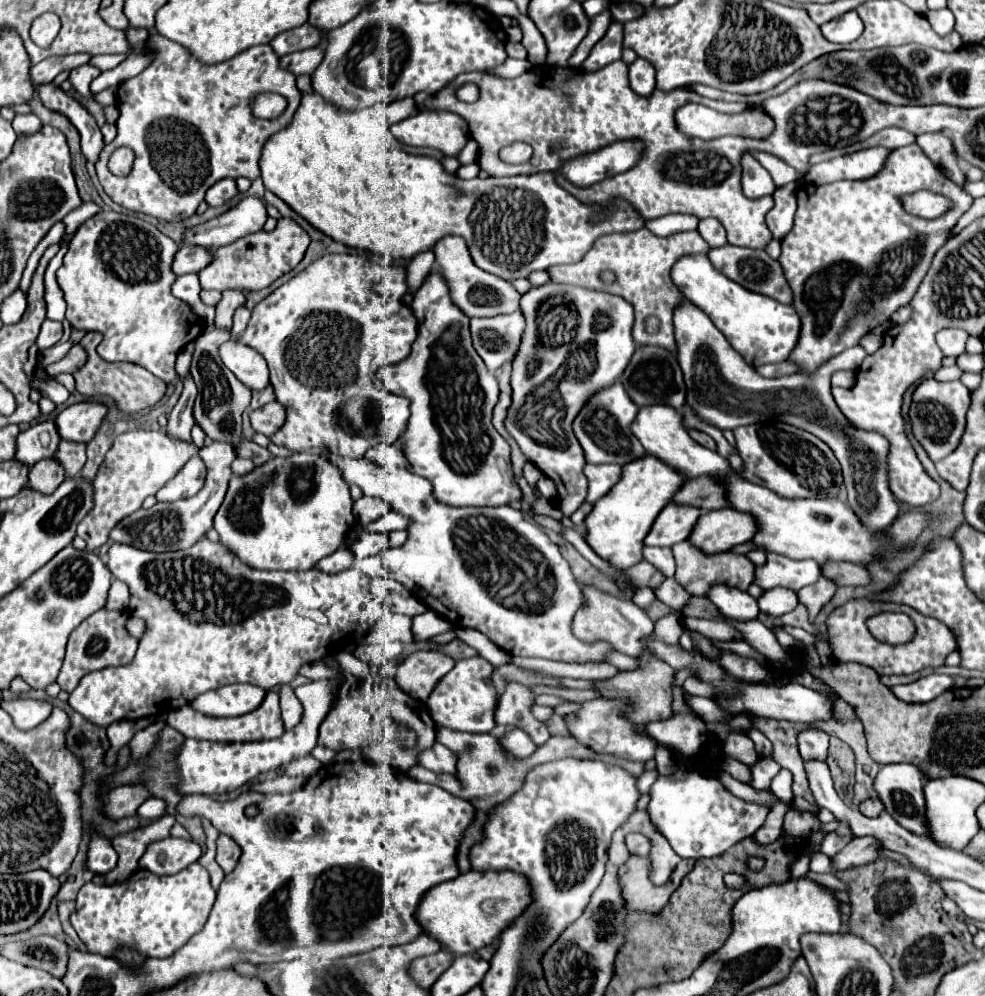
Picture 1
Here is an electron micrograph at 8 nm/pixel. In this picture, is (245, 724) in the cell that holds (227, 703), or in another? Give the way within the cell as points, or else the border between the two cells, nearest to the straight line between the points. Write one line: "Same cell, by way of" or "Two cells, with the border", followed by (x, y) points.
Two cells, with the border (190, 705), (194, 711), (199, 711), (202, 715), (209, 715), (210, 717), (239, 717), (257, 709), (262, 704), (262, 701), (264, 701), (267, 692)

